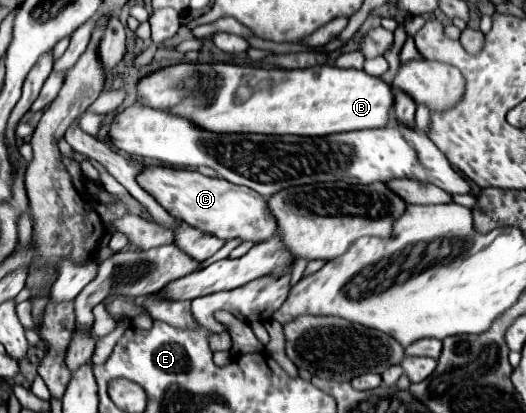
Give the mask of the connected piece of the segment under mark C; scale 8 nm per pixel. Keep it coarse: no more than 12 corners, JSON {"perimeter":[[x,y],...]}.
{"perimeter":[[146,167],[138,183],[218,239],[260,243],[266,199],[198,171]]}

